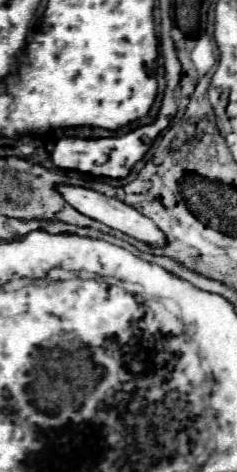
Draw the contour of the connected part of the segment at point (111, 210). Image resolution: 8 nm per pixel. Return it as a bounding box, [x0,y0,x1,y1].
[59,187,169,249]

